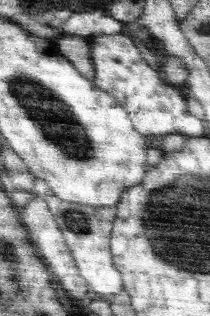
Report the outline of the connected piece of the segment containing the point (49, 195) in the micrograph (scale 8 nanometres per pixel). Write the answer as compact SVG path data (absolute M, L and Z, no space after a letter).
M37 179L33 189L37 195L48 200L52 213L56 214L58 223L65 231L66 239L74 254L74 263L78 266L78 273L89 285L93 296L100 299L110 299L118 293L124 285L124 278L113 262L110 235L113 235L113 223L117 219L115 206L92 207L64 201L49 185L47 180Z

